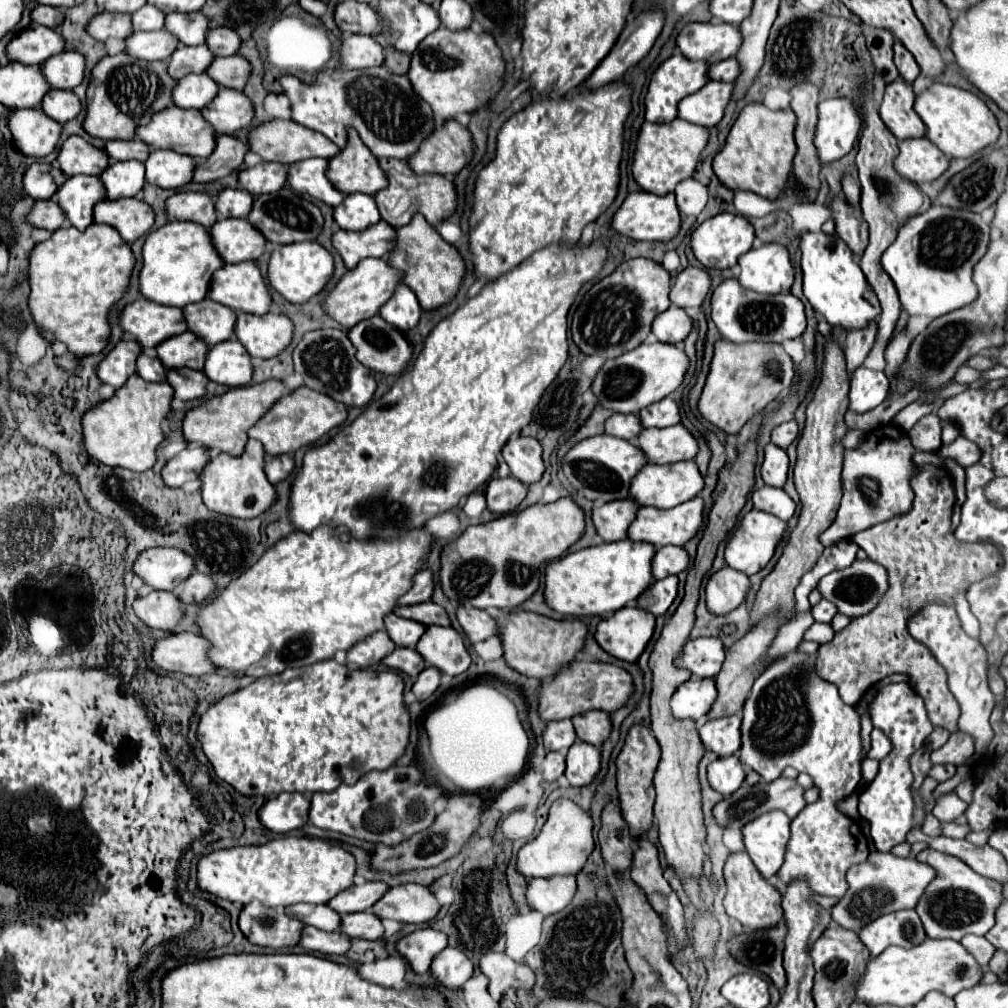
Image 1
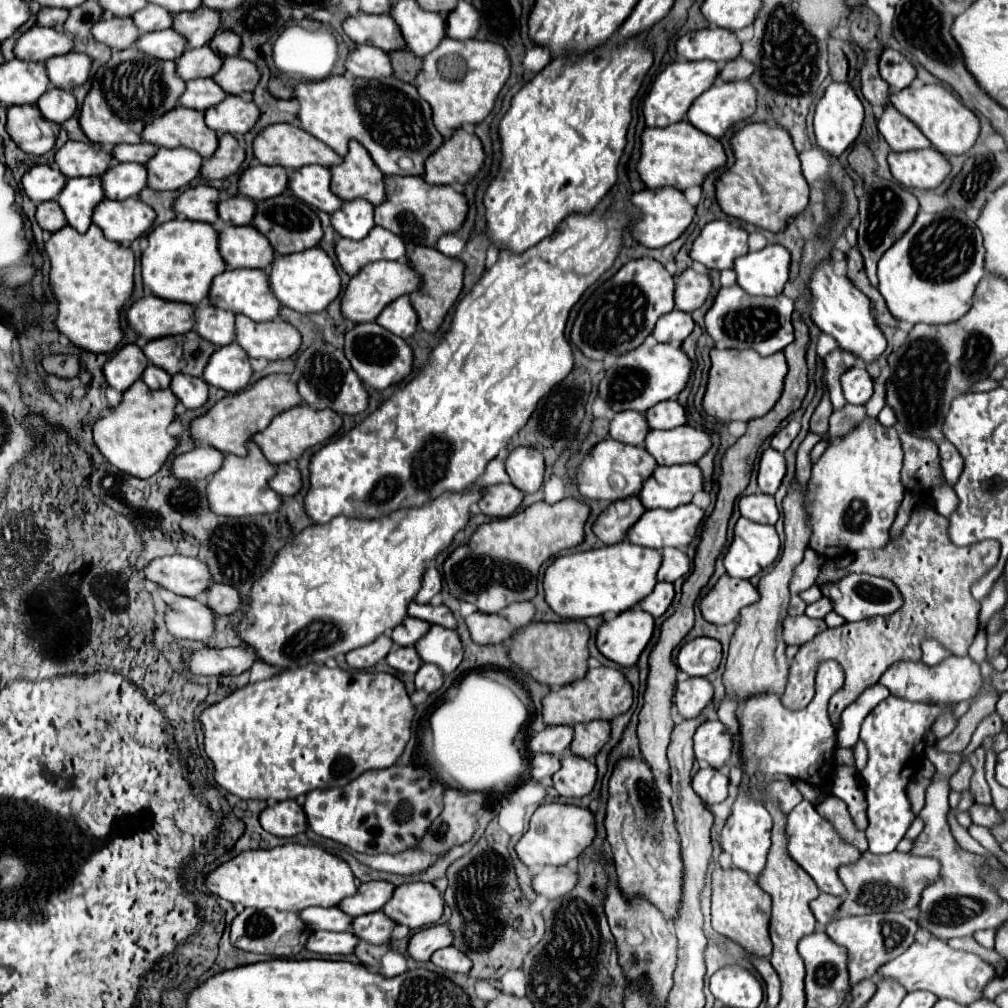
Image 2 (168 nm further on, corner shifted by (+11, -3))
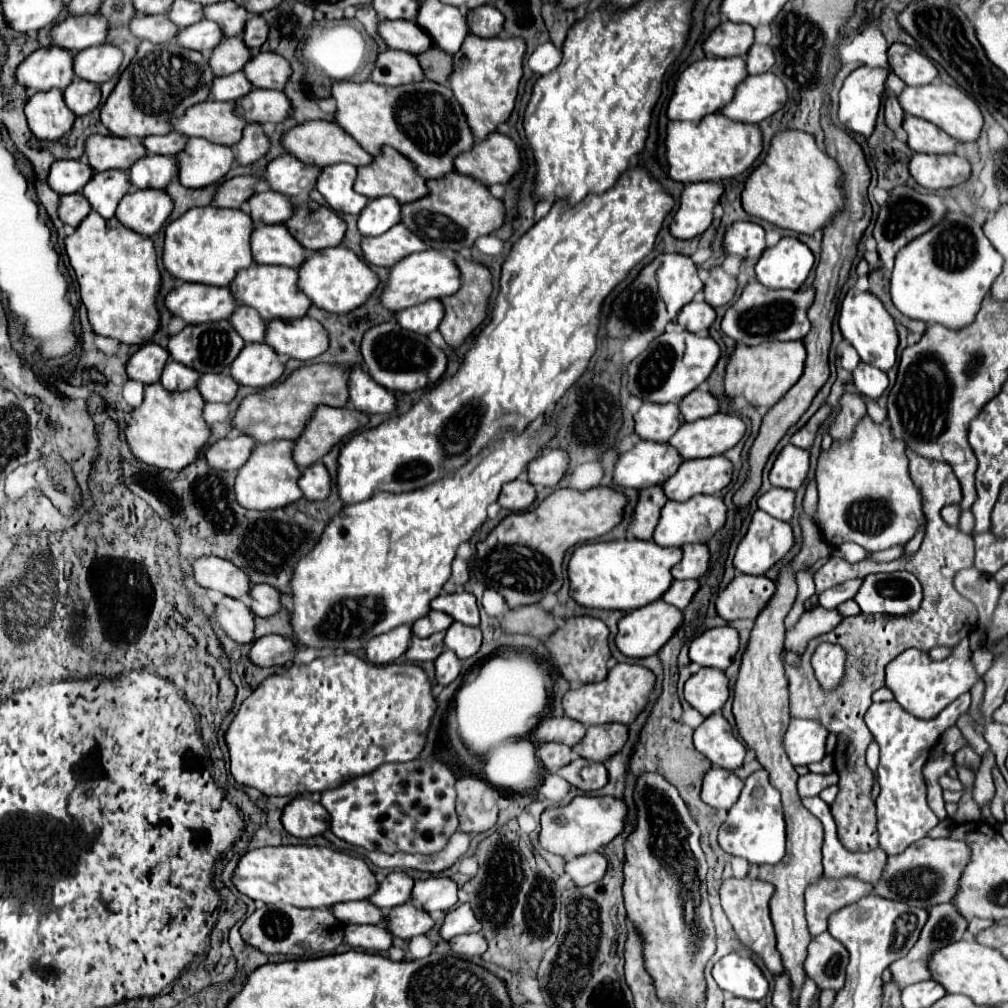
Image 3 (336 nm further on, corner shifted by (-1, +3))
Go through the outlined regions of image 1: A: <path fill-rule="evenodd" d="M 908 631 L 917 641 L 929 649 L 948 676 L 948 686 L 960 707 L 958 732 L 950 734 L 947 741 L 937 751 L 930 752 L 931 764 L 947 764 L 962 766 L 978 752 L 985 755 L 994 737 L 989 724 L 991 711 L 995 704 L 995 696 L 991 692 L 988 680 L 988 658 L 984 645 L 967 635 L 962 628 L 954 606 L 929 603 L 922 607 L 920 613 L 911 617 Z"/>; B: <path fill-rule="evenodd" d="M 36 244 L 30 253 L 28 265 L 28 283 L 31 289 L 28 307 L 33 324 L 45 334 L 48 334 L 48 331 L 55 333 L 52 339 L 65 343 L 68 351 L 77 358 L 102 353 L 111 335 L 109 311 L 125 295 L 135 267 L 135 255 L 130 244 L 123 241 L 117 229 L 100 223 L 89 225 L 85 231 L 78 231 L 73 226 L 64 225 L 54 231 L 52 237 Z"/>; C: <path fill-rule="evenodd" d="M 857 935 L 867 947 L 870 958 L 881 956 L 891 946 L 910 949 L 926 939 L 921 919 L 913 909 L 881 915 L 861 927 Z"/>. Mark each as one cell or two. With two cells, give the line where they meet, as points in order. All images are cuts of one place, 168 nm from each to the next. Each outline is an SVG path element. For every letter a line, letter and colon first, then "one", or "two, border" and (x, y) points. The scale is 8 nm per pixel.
A: two, border (959, 731), (967, 732), (973, 738), (976, 751)
B: one
C: one

